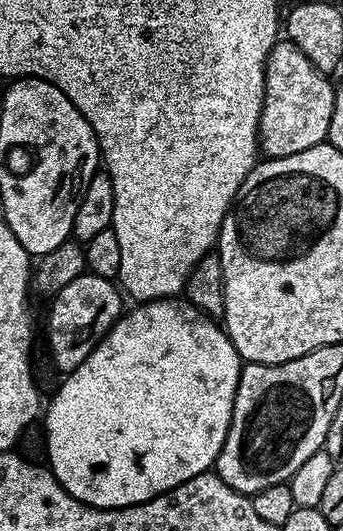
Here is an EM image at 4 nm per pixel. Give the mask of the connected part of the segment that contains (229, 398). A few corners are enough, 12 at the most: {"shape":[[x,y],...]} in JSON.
{"shape":[[181,299],[137,303],[43,413],[84,505],[210,472],[243,364]]}

